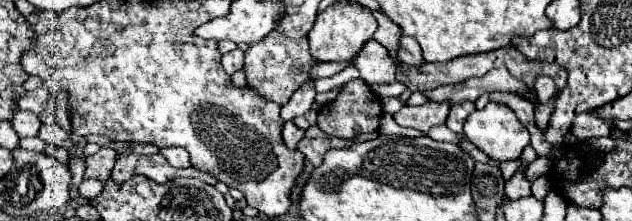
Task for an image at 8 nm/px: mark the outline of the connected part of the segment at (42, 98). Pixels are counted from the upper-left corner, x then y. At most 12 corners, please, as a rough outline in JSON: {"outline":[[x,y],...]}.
{"outline":[[41,86],[19,98],[19,108],[47,118],[51,94]]}

